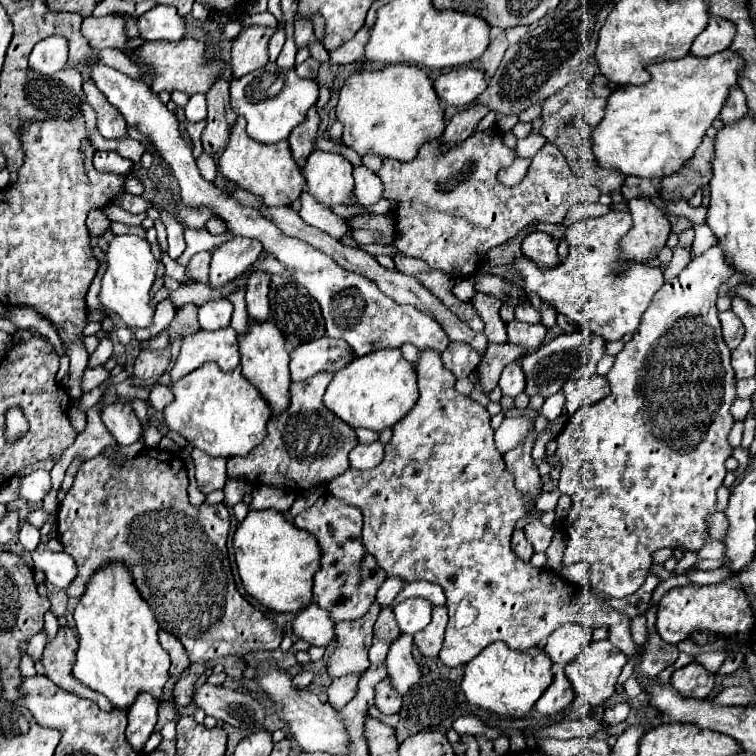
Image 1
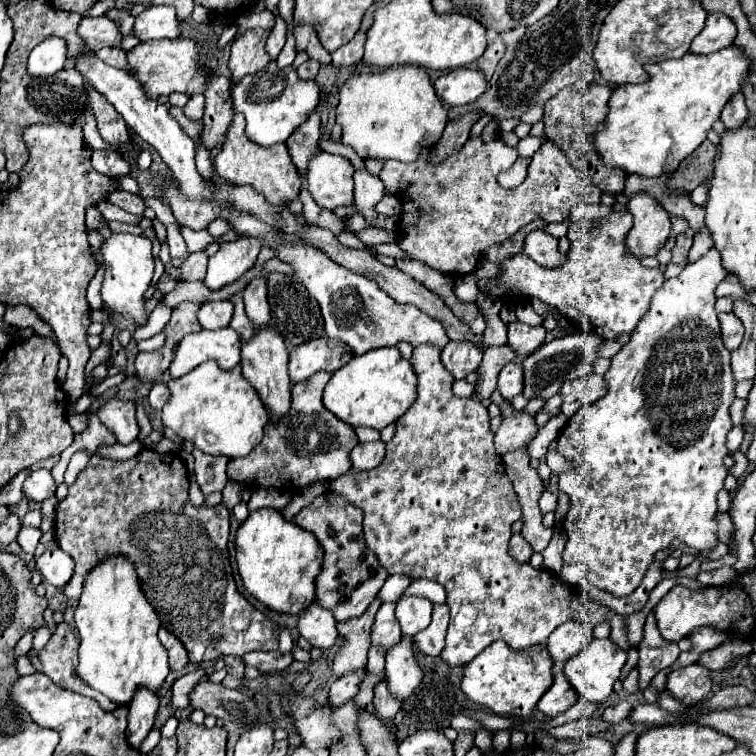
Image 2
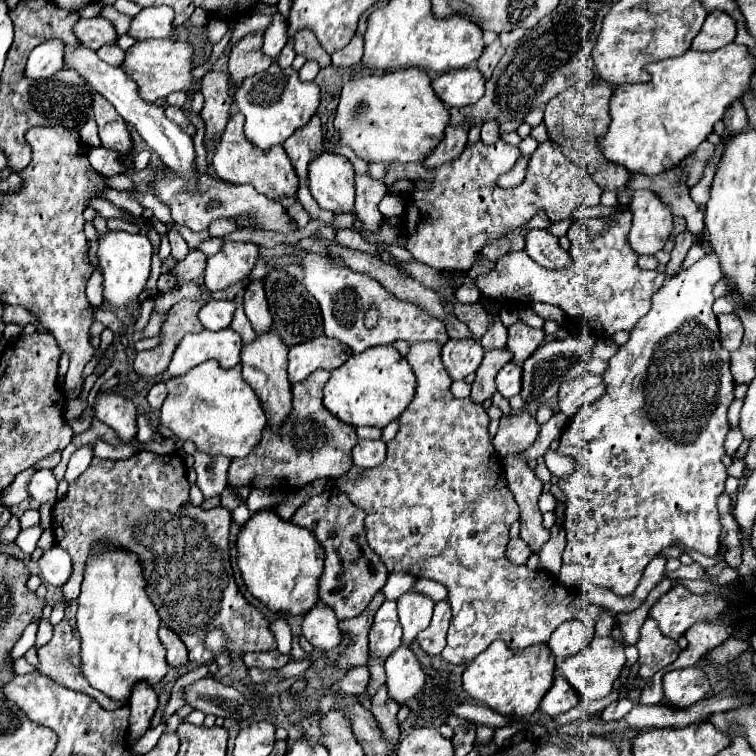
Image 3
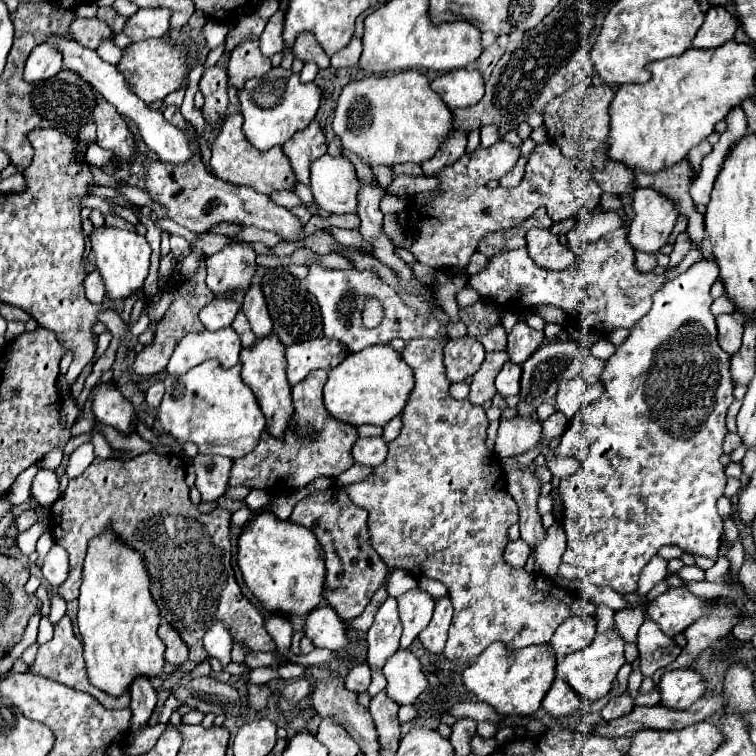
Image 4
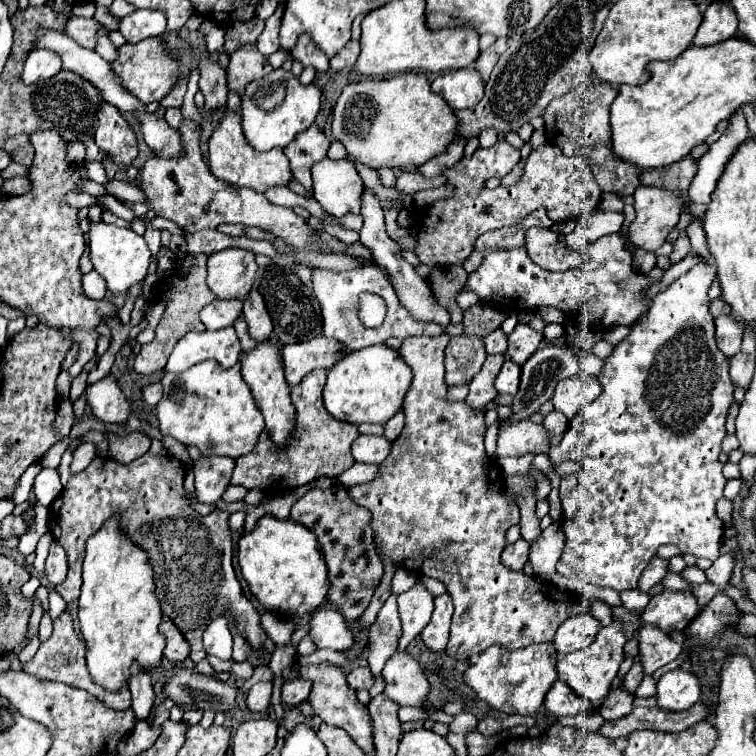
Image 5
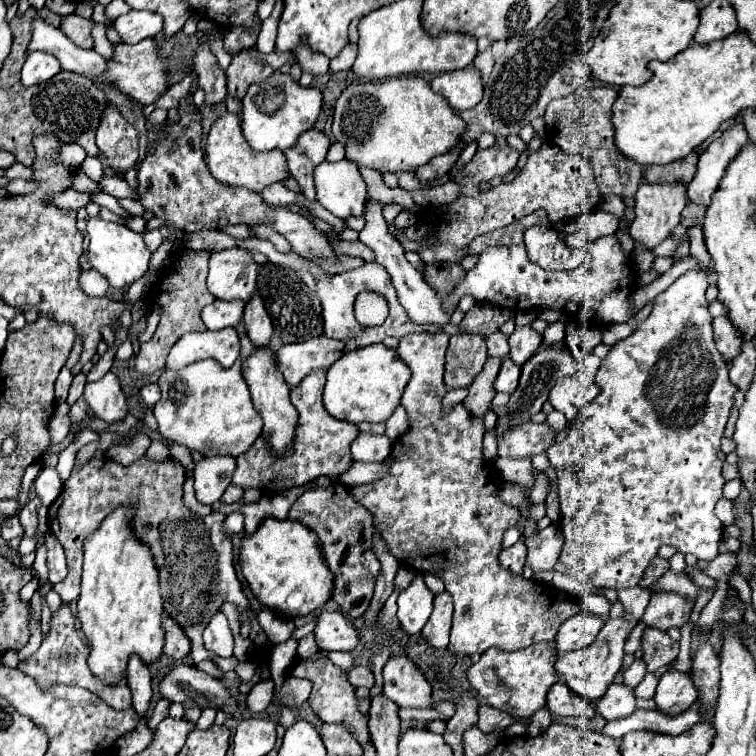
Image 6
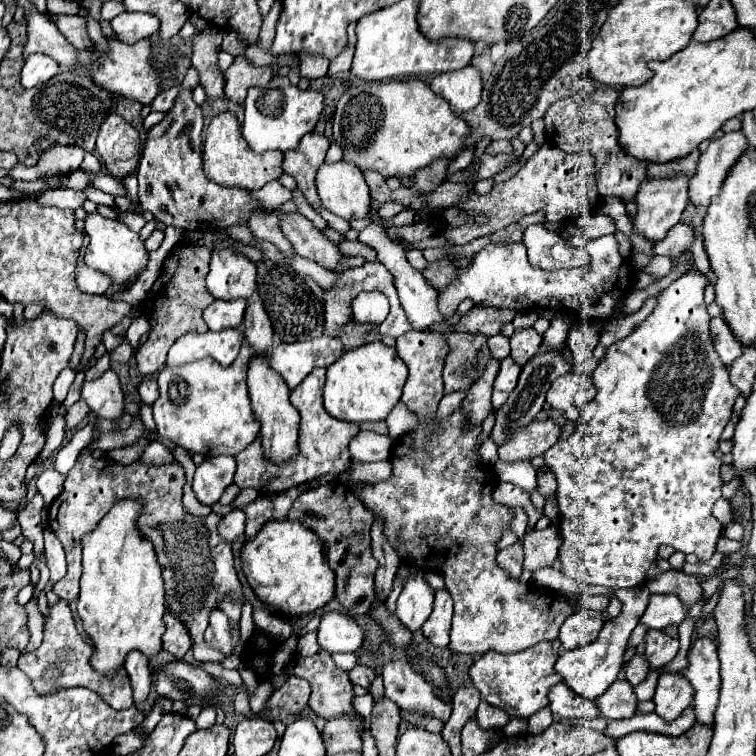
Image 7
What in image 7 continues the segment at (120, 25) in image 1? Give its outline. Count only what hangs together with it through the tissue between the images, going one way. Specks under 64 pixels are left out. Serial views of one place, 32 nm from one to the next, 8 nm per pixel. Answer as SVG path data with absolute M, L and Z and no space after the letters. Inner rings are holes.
M58 14L56 16L56 26L60 30L60 34L74 44L74 48L88 48L92 44L92 40L88 38L88 32L86 32L86 22L82 16L64 16L64 14Z

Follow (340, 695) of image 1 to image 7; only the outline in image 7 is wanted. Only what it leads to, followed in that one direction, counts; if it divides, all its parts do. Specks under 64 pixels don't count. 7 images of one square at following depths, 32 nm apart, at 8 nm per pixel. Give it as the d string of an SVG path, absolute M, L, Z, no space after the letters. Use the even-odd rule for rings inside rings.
M358 664L356 668L350 670L350 682L352 684L360 684L360 686L370 686L372 680L376 678L376 672L372 666L364 666L364 664Z

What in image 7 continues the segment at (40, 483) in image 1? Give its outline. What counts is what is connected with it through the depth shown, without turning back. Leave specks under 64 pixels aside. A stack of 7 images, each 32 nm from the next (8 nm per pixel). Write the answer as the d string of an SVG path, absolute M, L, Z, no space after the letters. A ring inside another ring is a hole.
M46 468L46 470L40 474L36 486L38 486L38 492L44 496L46 506L50 506L50 502L52 502L56 496L60 496L60 492L62 492L62 488L64 488L64 480L66 480L66 476L62 476L62 474L60 474L58 470L54 470L54 468Z

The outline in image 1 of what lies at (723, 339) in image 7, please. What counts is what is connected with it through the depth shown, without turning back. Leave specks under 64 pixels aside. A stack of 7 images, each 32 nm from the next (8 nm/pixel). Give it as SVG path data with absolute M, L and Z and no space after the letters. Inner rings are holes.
M720 312L720 324L722 324L722 334L724 334L724 342L730 350L738 348L738 344L744 338L744 326L740 322L740 318L734 312Z

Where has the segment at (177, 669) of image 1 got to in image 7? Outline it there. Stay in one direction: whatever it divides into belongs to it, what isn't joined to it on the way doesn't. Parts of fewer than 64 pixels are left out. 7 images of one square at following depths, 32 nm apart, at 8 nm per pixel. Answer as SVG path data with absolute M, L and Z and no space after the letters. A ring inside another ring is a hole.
M172 612L164 614L164 622L166 622L166 632L162 636L164 650L168 650L174 658L182 658L192 648L190 632L186 624L180 622L180 618L174 616Z

